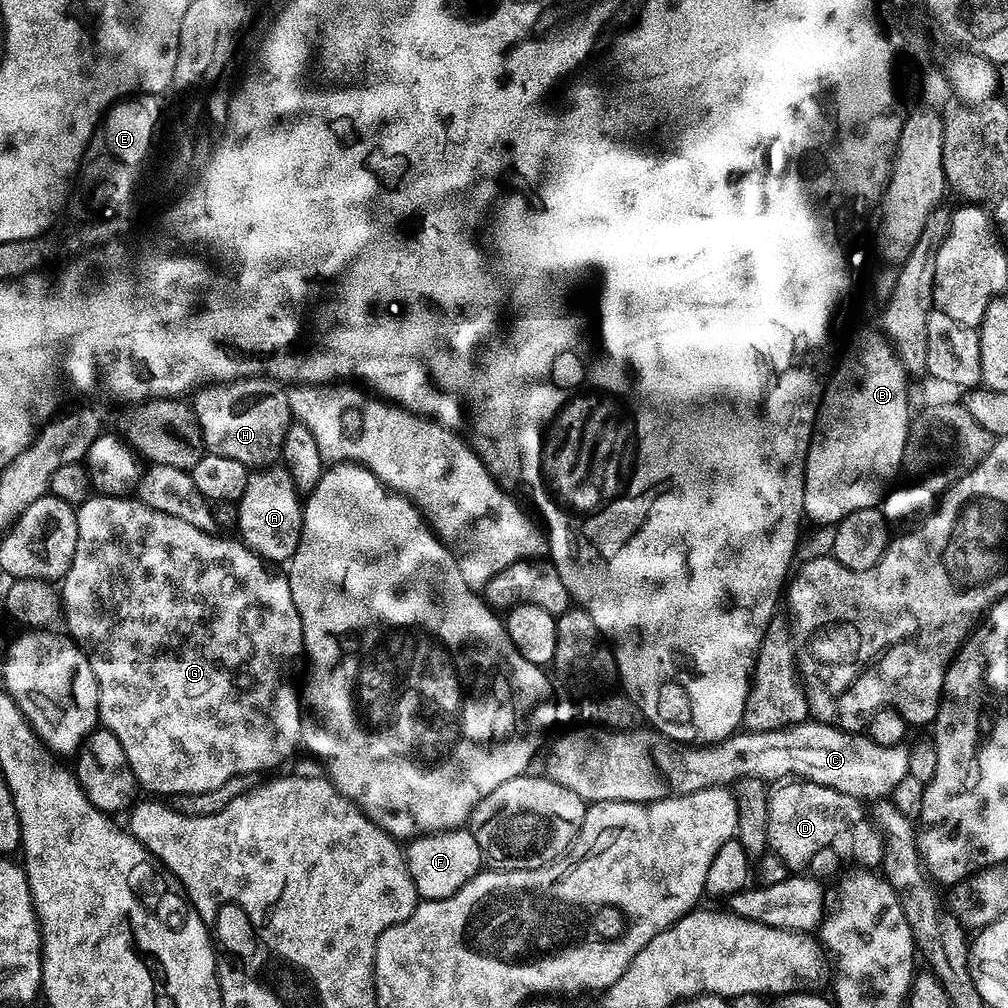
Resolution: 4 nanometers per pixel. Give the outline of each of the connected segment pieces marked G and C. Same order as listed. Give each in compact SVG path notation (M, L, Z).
M92 494L76 508L78 542L74 546L70 570L66 570L62 581L64 589L61 587L58 592L62 601L62 620L68 623L67 635L86 654L90 670L94 670L94 678L98 682L99 723L112 731L118 742L122 742L126 762L130 762L130 770L134 770L137 785L148 791L145 793L160 798L218 790L222 782L235 776L261 774L267 768L278 767L302 740L302 700L298 688L292 685L292 663L301 659L304 635L302 618L298 618L287 575L275 576L265 561L239 543L227 544L218 540L217 535L202 532L180 518L170 518L170 514L162 514L134 498L126 499L123 495Z
M807 720L776 731L740 730L714 745L679 746L665 737L656 736L650 742L650 748L669 791L682 796L745 779L773 784L795 777L869 802L893 795L902 778L911 773L911 753L905 743L882 747L865 733L844 732L817 720Z

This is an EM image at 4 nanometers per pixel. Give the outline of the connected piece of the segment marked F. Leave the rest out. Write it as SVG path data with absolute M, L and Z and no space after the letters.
M464 826L416 834L407 844L403 849L404 861L408 864L410 878L420 900L450 898L455 892L462 890L462 886L470 882L470 878L477 876L484 864L484 856L474 842L474 834Z

